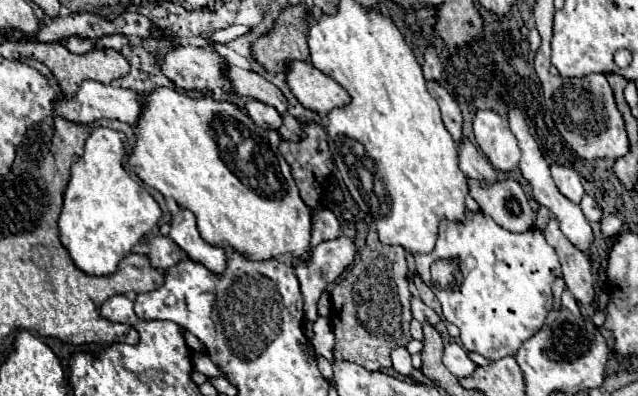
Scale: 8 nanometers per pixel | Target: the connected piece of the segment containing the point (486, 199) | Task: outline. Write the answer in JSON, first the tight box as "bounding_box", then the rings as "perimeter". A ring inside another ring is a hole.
{"bounding_box":[468,178,534,232],"perimeter":[[[504,178],[490,186],[482,186],[478,180],[468,180],[468,190],[480,210],[492,216],[502,228],[510,232],[526,232],[532,228],[534,212],[518,182]]]}

